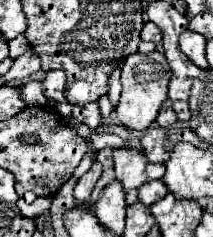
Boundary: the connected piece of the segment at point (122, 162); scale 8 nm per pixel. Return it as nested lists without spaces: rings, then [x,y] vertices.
[[[133,148],[113,150],[113,160],[115,160],[115,176],[123,184],[125,192],[143,186],[145,182],[159,180],[165,174],[163,164],[149,164],[143,152]]]

